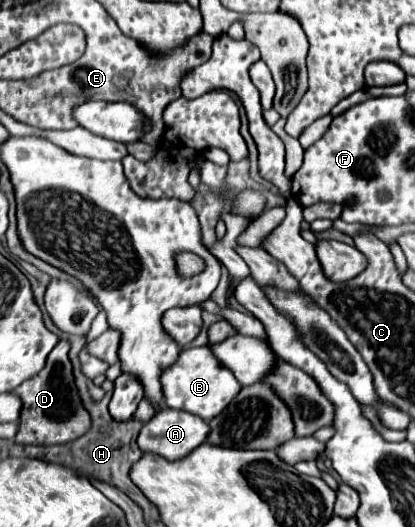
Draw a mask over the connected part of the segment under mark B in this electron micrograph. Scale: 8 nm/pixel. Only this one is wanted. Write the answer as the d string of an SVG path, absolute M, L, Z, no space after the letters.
M207 346L205 348L183 348L183 352L179 354L179 360L163 372L161 384L163 384L163 398L169 408L193 412L201 416L205 422L221 414L241 390L241 384L237 382L233 372L221 366L221 362L211 354Z

